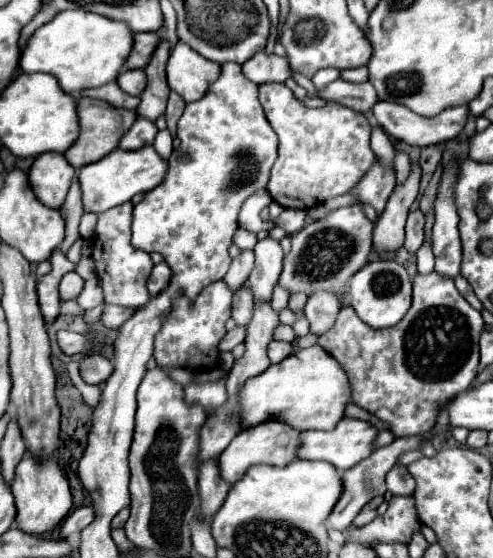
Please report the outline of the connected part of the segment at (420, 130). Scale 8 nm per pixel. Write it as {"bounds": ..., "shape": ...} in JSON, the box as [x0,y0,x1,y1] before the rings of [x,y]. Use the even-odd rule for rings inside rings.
{"bounds":[372,102,468,146],"shape":[[[378,102],[372,108],[372,112],[374,112],[376,124],[380,124],[386,130],[386,134],[390,134],[396,140],[402,140],[406,144],[414,144],[414,146],[432,146],[438,142],[448,142],[462,132],[462,128],[468,120],[468,104],[446,108],[438,116],[432,116],[432,118],[418,116],[418,114],[410,112],[406,106],[400,106],[396,102]]]}

